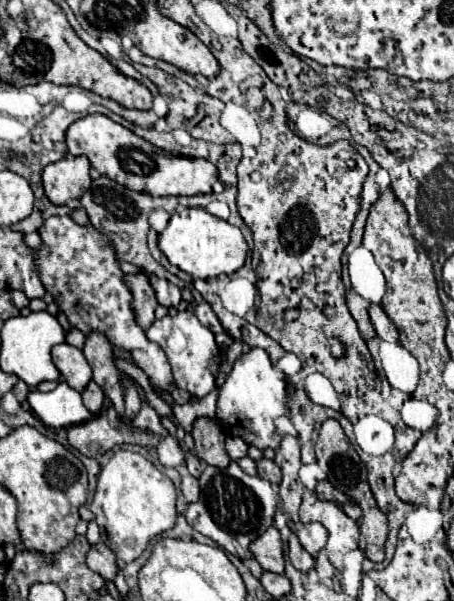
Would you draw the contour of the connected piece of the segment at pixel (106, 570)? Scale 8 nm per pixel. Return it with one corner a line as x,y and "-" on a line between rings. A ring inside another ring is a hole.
103,542
91,546
91,550
87,554
87,566
93,572
97,572
99,576
103,576
105,580
113,580
115,578
115,572
117,572
115,554

